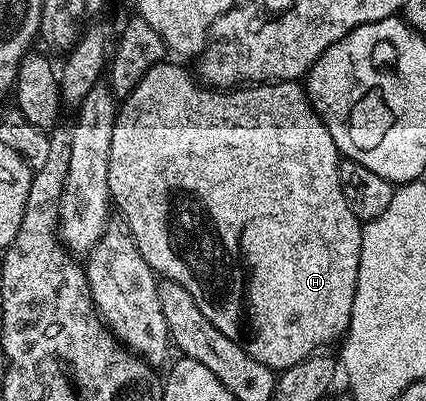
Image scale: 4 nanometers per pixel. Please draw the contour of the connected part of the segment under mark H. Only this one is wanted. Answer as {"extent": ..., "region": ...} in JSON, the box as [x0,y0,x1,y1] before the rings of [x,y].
{"extent":[109,60,363,372],"region":[[[164,60],[158,62],[153,68],[149,68],[149,72],[145,72],[145,76],[137,84],[137,88],[133,88],[133,92],[129,92],[129,96],[122,99],[121,105],[118,107],[115,123],[113,124],[113,145],[109,148],[109,192],[111,193],[111,201],[117,207],[117,210],[119,206],[120,211],[118,210],[118,213],[123,221],[126,222],[129,232],[141,252],[141,256],[145,256],[145,264],[149,264],[149,268],[154,270],[156,275],[163,278],[172,278],[177,284],[181,284],[181,288],[185,288],[185,292],[189,292],[189,296],[193,296],[193,300],[197,300],[197,308],[201,308],[201,312],[205,312],[205,320],[209,320],[221,332],[225,332],[225,336],[241,340],[241,345],[247,349],[249,356],[253,356],[261,364],[270,366],[276,372],[285,371],[293,364],[305,360],[311,354],[327,348],[330,342],[338,343],[349,328],[349,320],[353,312],[353,296],[357,288],[357,272],[359,271],[359,261],[361,260],[363,226],[359,218],[353,216],[349,204],[345,204],[345,192],[341,192],[341,180],[339,179],[341,155],[339,149],[337,144],[333,144],[333,136],[329,136],[329,128],[325,128],[321,116],[317,116],[317,112],[311,107],[311,102],[307,99],[306,89],[298,81],[244,84],[238,88],[231,89],[210,88],[196,81],[193,74],[193,79],[191,79],[191,74],[185,67],[178,66],[177,63],[171,61]]]}

